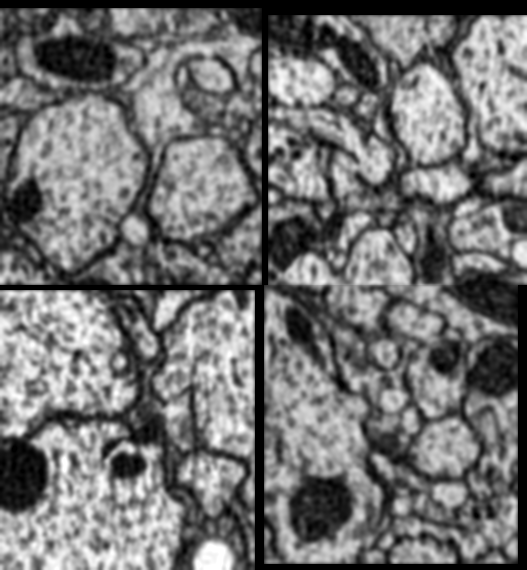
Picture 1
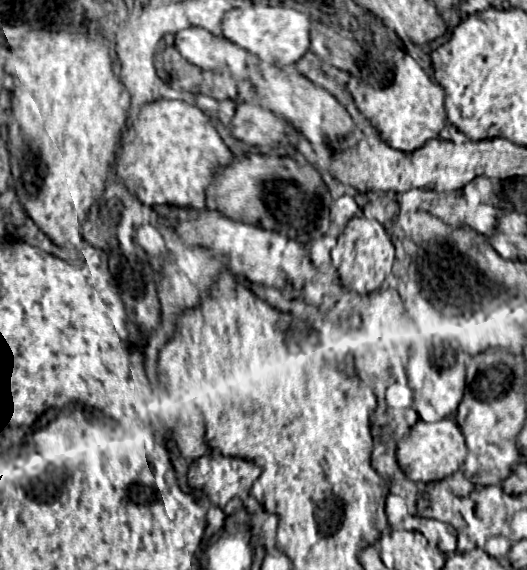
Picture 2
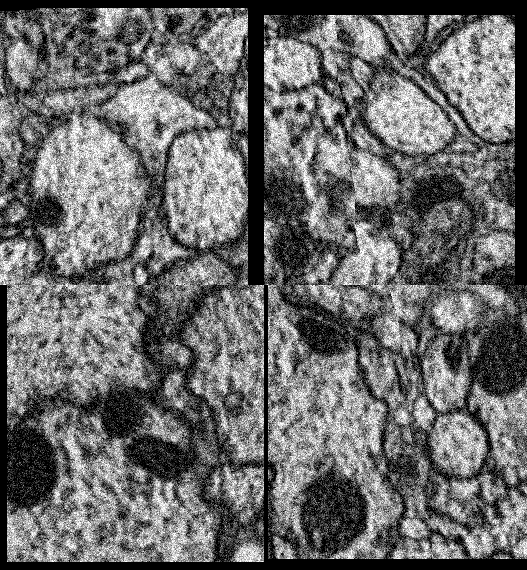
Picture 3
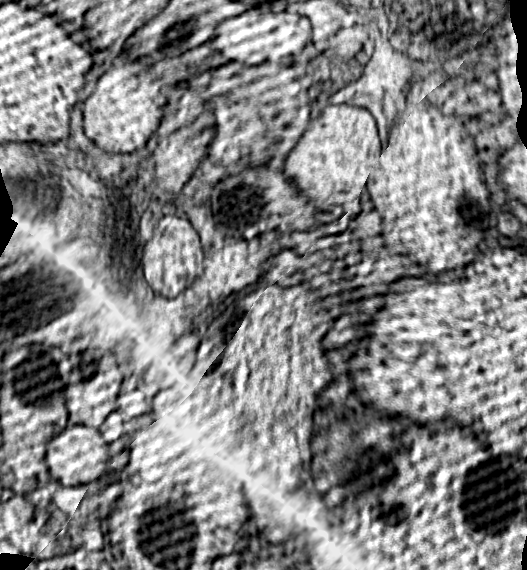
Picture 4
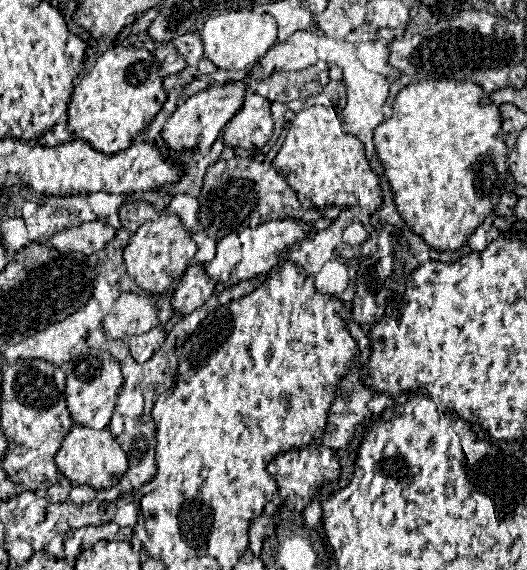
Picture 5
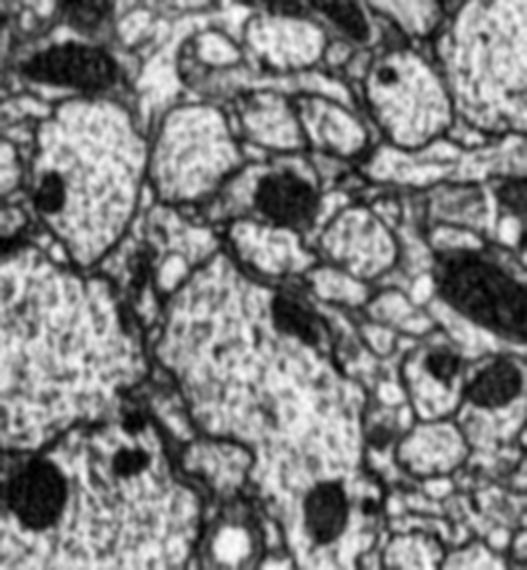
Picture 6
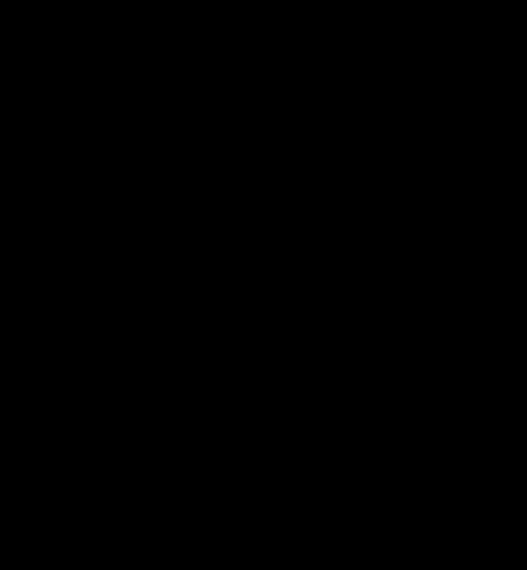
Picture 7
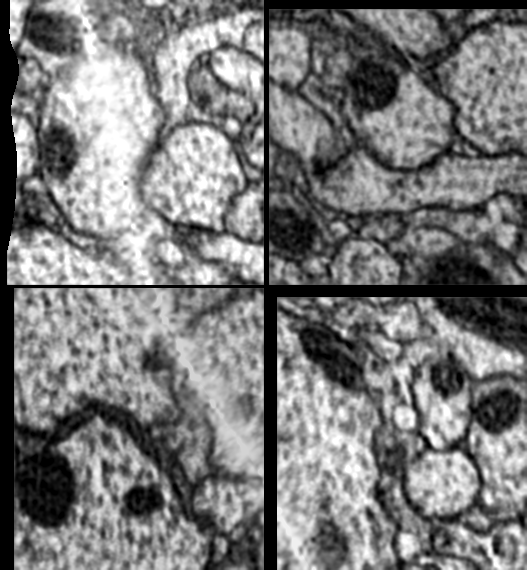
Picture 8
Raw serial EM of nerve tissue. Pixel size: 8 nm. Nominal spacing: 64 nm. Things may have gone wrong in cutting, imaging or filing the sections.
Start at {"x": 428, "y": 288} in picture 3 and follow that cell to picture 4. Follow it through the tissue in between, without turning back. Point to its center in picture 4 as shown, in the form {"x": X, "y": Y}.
{"x": 164, "y": 321}

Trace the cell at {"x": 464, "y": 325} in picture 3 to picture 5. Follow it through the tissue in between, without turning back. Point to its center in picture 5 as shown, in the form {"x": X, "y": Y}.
{"x": 133, "y": 314}

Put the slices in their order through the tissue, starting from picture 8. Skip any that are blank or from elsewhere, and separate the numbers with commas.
8, 2, 5, 6, 1, 4, 3

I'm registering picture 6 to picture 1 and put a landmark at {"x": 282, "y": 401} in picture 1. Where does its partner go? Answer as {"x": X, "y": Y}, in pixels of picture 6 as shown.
{"x": 275, "y": 386}

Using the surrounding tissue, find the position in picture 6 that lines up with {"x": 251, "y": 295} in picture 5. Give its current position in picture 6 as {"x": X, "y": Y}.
{"x": 255, "y": 285}

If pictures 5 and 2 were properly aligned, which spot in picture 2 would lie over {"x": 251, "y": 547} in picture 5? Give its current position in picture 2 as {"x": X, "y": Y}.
{"x": 274, "y": 543}

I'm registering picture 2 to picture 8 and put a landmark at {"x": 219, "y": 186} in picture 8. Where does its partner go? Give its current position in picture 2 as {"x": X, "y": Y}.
{"x": 195, "y": 158}

